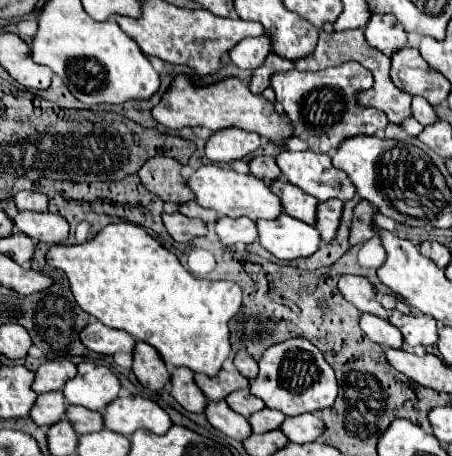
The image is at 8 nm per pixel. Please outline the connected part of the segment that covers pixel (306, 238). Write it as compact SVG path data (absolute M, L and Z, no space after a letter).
M287 214L277 220L257 220L257 230L259 244L283 262L311 256L321 246L321 236L313 226Z

